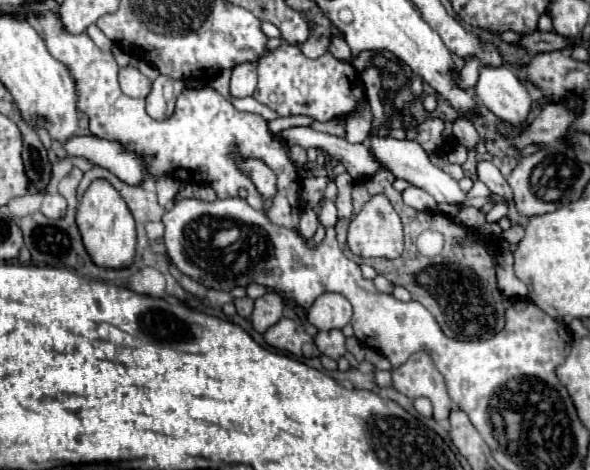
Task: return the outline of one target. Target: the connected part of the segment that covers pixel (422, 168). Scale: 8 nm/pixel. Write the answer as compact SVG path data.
M371 137L367 141L369 149L373 151L373 155L385 165L385 169L389 169L397 179L405 179L415 187L421 187L423 191L427 191L431 197L435 197L437 203L451 203L451 205L467 205L467 193L459 189L457 181L453 177L449 177L447 173L443 173L439 167L431 165L427 153L423 151L421 145L417 145L415 141L409 139L383 139L383 137Z

